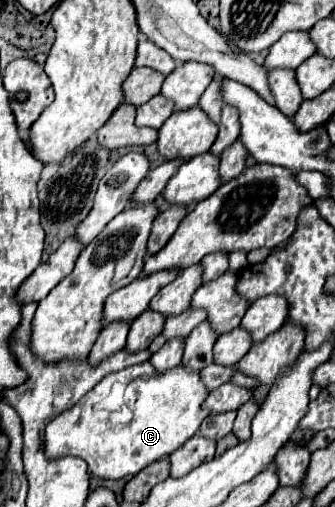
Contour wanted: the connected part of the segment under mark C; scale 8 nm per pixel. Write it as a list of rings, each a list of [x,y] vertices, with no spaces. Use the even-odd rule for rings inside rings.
[[[144,361],[132,367],[126,367],[122,371],[114,371],[108,373],[92,391],[88,391],[72,409],[60,413],[48,427],[46,427],[46,457],[48,459],[60,459],[66,455],[76,455],[82,457],[88,465],[90,465],[90,473],[100,477],[100,479],[122,479],[126,475],[136,475],[140,469],[144,469],[146,465],[150,465],[152,461],[160,459],[162,455],[170,455],[174,449],[182,447],[200,427],[200,423],[204,421],[204,417],[208,415],[206,409],[202,409],[202,401],[206,399],[208,391],[200,381],[200,375],[178,365],[162,375],[154,375],[154,367]],[[122,381],[126,383],[126,401],[130,401],[130,409],[134,411],[134,419],[126,425],[118,425],[118,427],[108,427],[104,421],[104,411],[94,413],[92,407],[96,401],[102,401],[102,397],[106,397],[110,393],[112,383]]]

